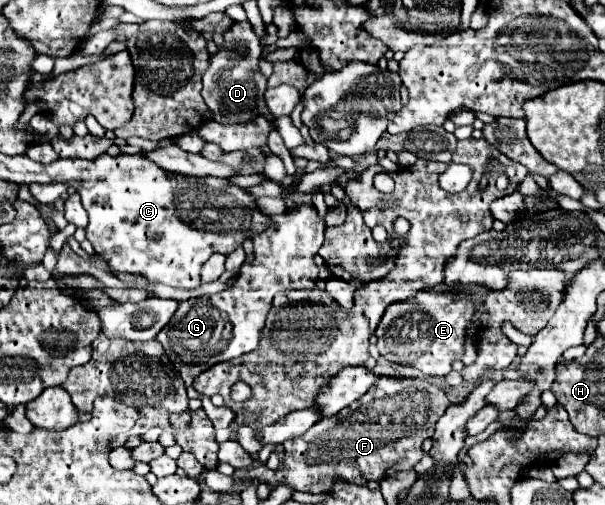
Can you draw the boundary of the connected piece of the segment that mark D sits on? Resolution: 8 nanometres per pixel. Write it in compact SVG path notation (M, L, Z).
M238 22L230 32L224 34L224 48L220 48L218 54L210 58L210 68L204 72L202 98L212 112L212 120L222 124L238 124L260 114L274 118L264 104L266 78L258 72L260 54L262 46L250 22Z

